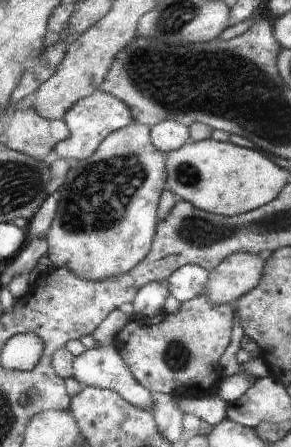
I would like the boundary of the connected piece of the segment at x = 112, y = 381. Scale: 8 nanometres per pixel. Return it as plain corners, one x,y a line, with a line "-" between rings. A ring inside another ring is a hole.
112,344
102,347
89,346
83,354
74,357
73,378
79,381
83,387
87,385
116,391
125,402
132,403
133,406
141,408
141,410
150,411
153,408
153,394
134,379
128,364

